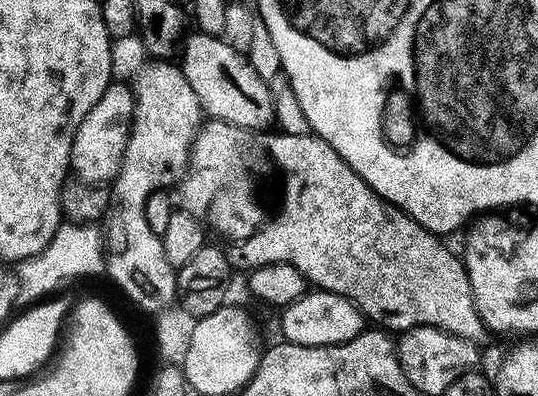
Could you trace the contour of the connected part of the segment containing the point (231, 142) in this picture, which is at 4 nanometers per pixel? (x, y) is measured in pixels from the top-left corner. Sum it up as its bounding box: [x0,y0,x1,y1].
[180,119,488,342]

